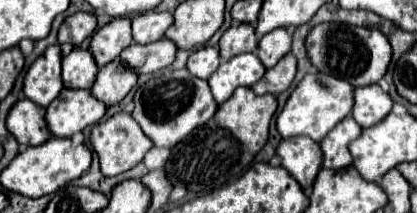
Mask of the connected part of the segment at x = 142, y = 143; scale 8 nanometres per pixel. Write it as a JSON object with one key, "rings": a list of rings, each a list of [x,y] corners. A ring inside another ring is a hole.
{"rings":[[[116,113],[108,121],[94,125],[90,143],[100,157],[100,169],[106,177],[136,167],[152,147],[152,141],[126,113]]]}

